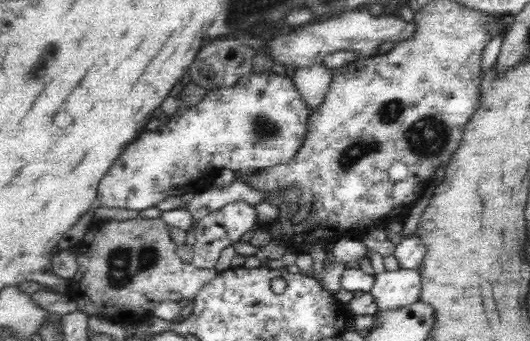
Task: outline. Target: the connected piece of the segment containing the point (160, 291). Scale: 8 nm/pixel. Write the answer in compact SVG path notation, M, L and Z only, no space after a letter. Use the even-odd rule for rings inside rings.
M137 216L126 221L93 221L77 248L78 270L70 284L83 296L83 299L77 301L77 310L87 315L101 314L125 325L140 324L142 319L153 314L160 302L193 301L199 290L218 273L215 268L199 269L196 265L182 261L177 255L177 244L172 240L169 224L161 217L150 219Z

